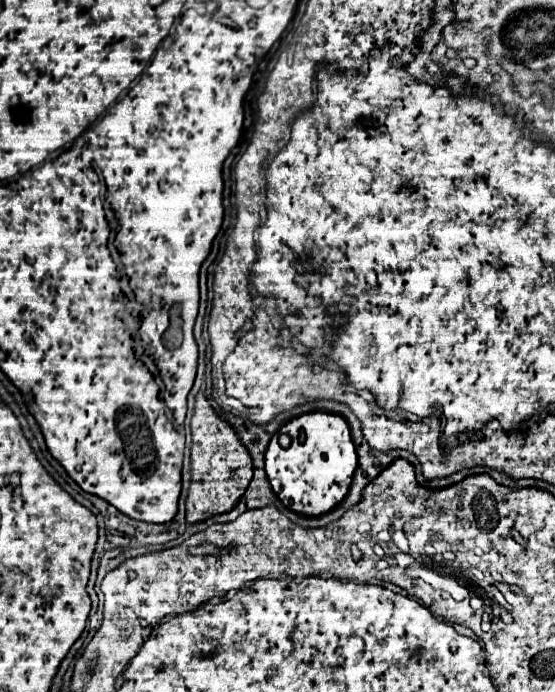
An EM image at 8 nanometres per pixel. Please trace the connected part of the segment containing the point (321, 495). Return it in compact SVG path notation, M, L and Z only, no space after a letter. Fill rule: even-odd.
M311 411L289 419L269 441L265 453L267 479L285 507L303 515L321 515L331 511L347 495L357 467L357 451L351 439L351 427L339 413ZM289 435L289 447L279 445L279 437Z

